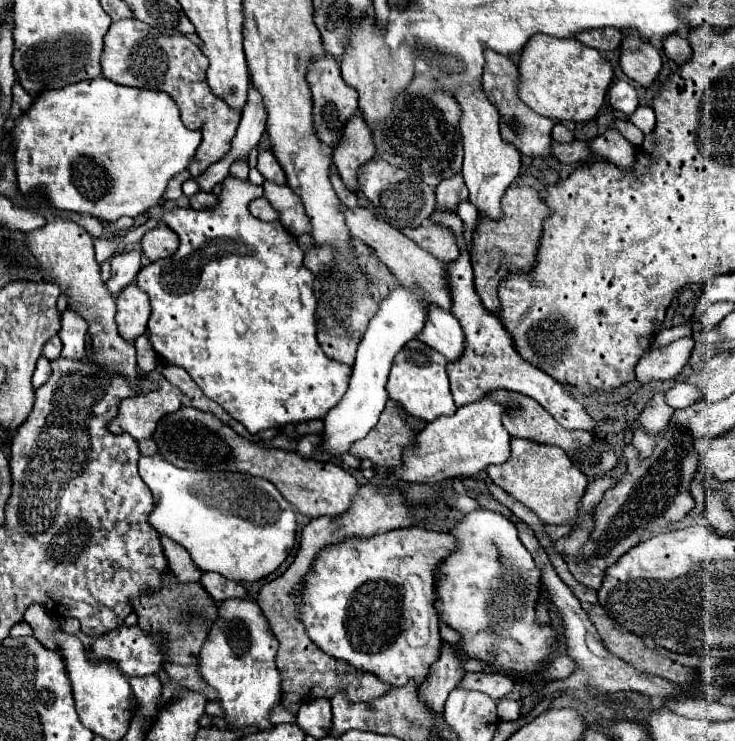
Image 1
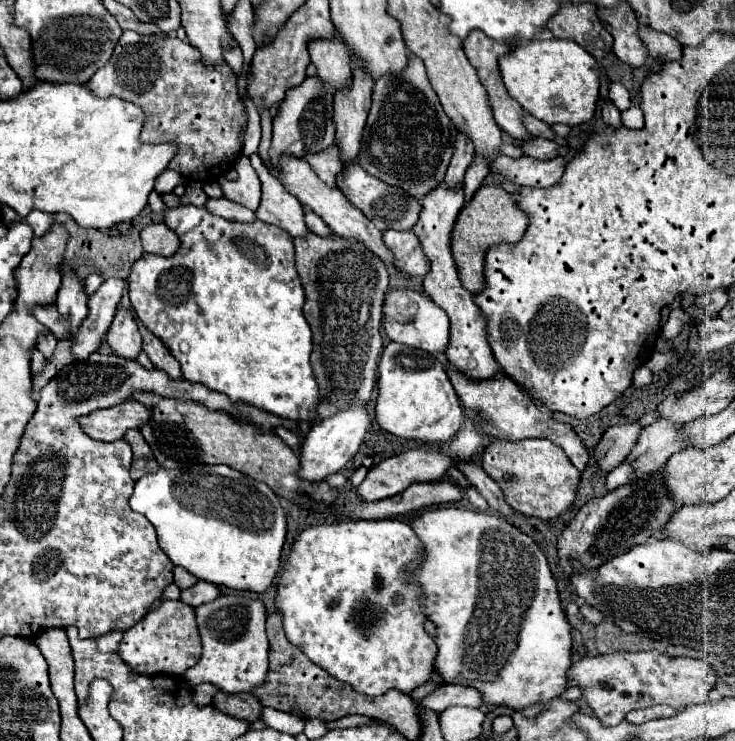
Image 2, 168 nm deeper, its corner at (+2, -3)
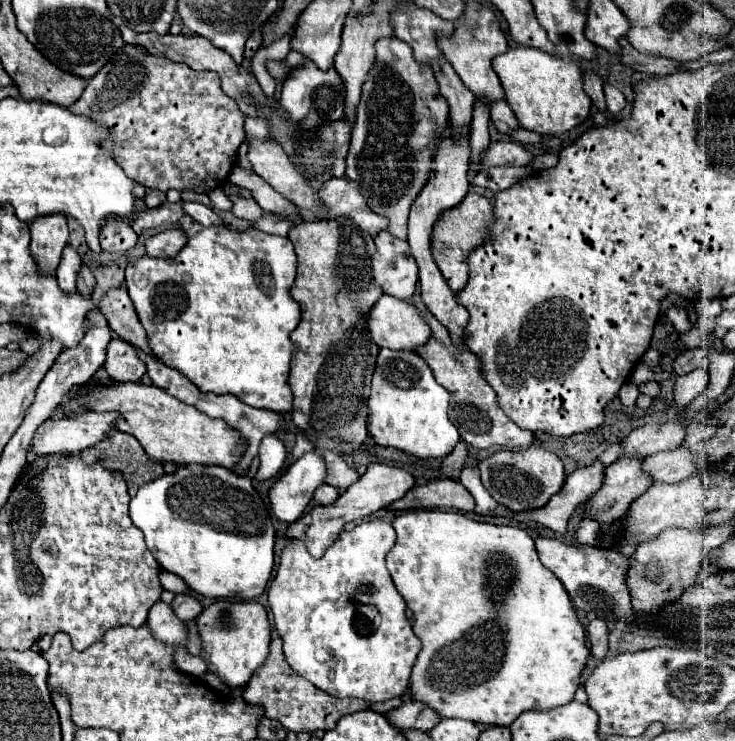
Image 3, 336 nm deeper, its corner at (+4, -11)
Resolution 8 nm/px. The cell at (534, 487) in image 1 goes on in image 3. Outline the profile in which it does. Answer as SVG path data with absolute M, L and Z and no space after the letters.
M537 445L517 451L495 451L493 455L489 455L479 463L479 471L481 481L485 489L491 493L491 497L499 505L505 505L515 513L545 507L549 499L561 491L567 479L563 471L563 461L555 453Z

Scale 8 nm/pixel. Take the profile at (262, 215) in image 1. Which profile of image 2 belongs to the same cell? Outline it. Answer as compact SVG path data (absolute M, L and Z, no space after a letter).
M219 197L219 199L207 199L205 203L205 209L207 211L213 211L213 215L219 215L219 217L225 217L229 221L243 221L243 223L249 223L249 221L255 221L255 213L235 201L229 201L225 197Z

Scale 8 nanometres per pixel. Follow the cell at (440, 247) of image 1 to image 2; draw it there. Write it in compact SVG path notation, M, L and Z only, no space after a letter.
M385 231L383 241L387 247L391 247L391 253L395 255L395 269L401 271L407 277L425 277L429 271L429 263L421 251L419 239L415 239L413 231Z

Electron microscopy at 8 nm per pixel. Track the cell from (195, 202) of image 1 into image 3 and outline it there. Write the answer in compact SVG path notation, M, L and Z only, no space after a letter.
M147 189L145 203L147 203L147 207L159 207L161 203L165 203L165 193L157 191L157 189Z

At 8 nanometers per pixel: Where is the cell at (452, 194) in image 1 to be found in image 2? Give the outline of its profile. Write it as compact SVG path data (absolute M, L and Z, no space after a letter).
M457 131L457 143L455 143L455 151L453 151L453 156L451 163L449 163L449 169L447 169L447 175L445 175L445 181L447 183L459 183L463 181L465 177L465 171L471 163L471 157L473 157L473 149L471 147L471 141L461 133Z

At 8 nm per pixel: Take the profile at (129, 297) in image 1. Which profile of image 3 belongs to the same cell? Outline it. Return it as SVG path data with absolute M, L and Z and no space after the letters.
M115 337L107 347L105 371L109 373L111 379L125 383L125 381L139 381L147 369L145 363L137 357L135 347L129 341Z

